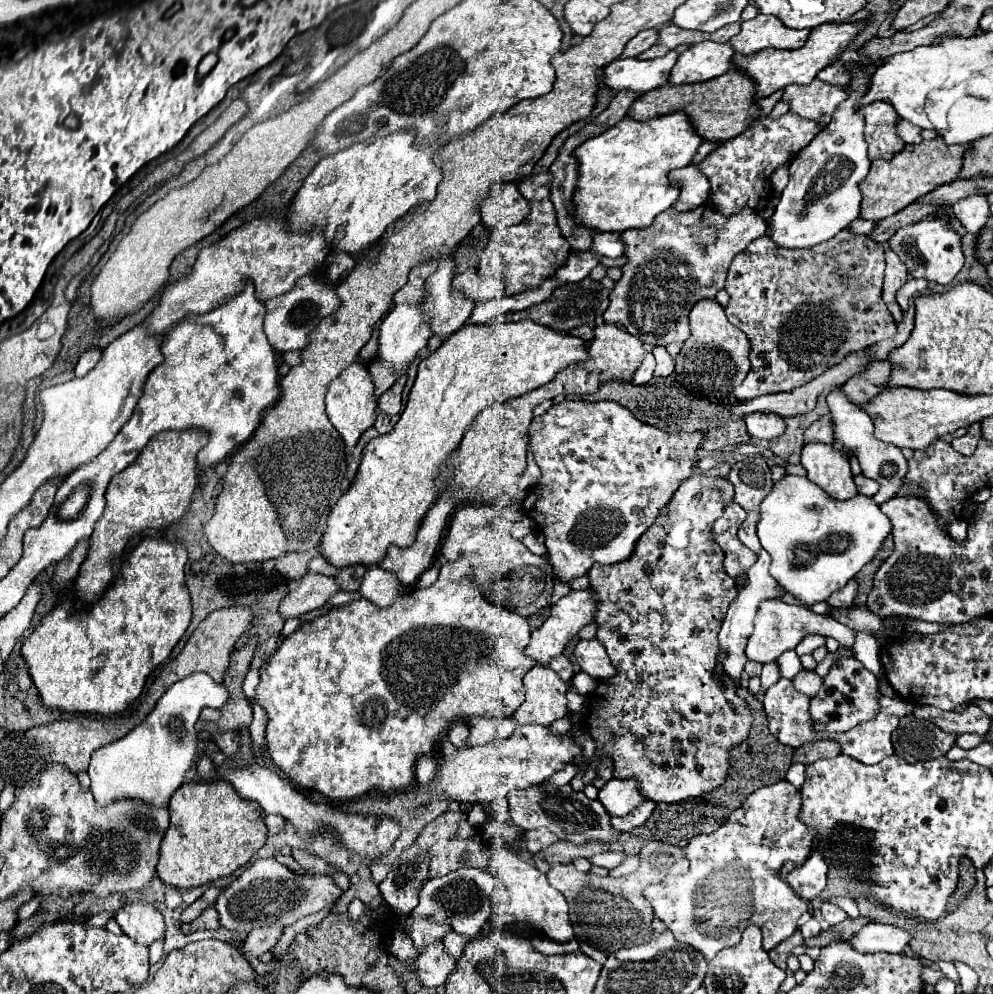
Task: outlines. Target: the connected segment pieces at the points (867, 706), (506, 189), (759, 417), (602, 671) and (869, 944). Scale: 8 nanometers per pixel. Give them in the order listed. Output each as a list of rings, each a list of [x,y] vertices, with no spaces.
[[[842,658],[832,668],[830,674],[824,678],[824,686],[810,702],[810,716],[814,730],[822,732],[848,732],[860,722],[872,720],[880,710],[880,688],[878,678],[864,668],[862,662],[854,658]]]
[[[514,182],[492,186],[492,192],[480,204],[482,222],[490,228],[508,228],[512,224],[520,224],[526,220],[528,212],[530,204]]]
[[[748,414],[746,416],[746,426],[748,434],[758,440],[774,440],[780,434],[784,434],[786,424],[780,416],[776,414]]]
[[[580,640],[574,648],[574,656],[582,672],[590,674],[596,680],[602,680],[614,674],[614,668],[606,656],[606,650],[598,640]]]
[[[872,922],[864,926],[850,940],[850,944],[860,952],[902,952],[902,948],[906,948],[910,940],[912,934],[904,928]]]

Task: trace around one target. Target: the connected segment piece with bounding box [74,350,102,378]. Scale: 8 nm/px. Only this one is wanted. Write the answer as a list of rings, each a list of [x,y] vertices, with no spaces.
[[[86,350],[86,352],[78,358],[78,364],[76,364],[76,368],[74,368],[74,374],[76,374],[78,378],[86,376],[86,374],[98,364],[100,356],[102,356],[100,350]]]

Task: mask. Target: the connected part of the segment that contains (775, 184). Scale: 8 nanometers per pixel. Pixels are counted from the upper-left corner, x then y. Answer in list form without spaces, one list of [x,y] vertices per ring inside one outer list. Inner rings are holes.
[[[790,162],[784,164],[782,168],[778,168],[778,170],[772,174],[772,188],[774,188],[776,192],[782,192],[782,190],[786,188],[786,184],[788,184],[788,168],[790,168]]]

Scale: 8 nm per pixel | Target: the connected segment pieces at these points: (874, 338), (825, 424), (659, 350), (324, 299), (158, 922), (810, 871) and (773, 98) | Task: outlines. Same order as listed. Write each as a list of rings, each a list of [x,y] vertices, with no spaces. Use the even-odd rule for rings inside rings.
[[[844,228],[844,232],[838,232],[838,236],[824,244],[816,244],[816,248],[778,248],[768,236],[760,236],[740,252],[728,268],[726,292],[730,294],[730,302],[726,306],[726,316],[752,342],[752,370],[736,388],[736,400],[792,392],[836,366],[848,352],[858,352],[892,338],[896,334],[896,322],[882,300],[884,268],[884,244],[876,244],[870,236],[854,234],[850,228]]]
[[[830,414],[822,416],[820,420],[816,420],[806,432],[804,432],[804,442],[824,442],[824,444],[832,444],[834,442],[834,434],[832,434],[832,426],[830,426]]]
[[[654,346],[652,354],[656,358],[654,376],[670,376],[674,372],[674,358],[666,352],[666,348],[664,346]]]
[[[318,268],[308,276],[302,276],[302,280],[298,280],[290,292],[270,298],[264,302],[264,306],[268,310],[264,318],[264,332],[270,344],[276,348],[276,352],[288,352],[304,350],[310,344],[310,334],[316,330],[320,320],[332,316],[340,308],[340,298],[336,294],[336,286],[328,282],[326,270]]]
[[[144,900],[126,902],[116,912],[114,918],[124,930],[124,934],[128,934],[140,944],[150,946],[154,940],[164,938],[164,918],[154,908],[152,902],[144,902]]]
[[[812,852],[812,856],[802,866],[788,874],[788,884],[804,900],[814,900],[826,888],[826,872],[828,866],[824,858],[818,852]]]
[[[781,89],[781,90],[773,93],[769,97],[762,98],[757,101],[758,106],[760,106],[762,116],[767,116],[770,114],[770,112],[774,108],[775,104],[777,103],[777,101],[784,95],[784,92],[785,92],[785,90]]]

